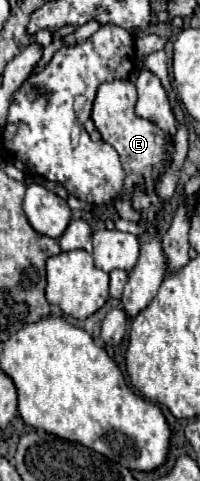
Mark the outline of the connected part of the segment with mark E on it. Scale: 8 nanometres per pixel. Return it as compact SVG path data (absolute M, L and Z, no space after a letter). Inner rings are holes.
M114 80L114 82L106 82L98 88L96 100L94 100L94 108L92 108L92 120L96 124L96 130L100 132L102 140L112 144L112 148L116 148L122 168L124 168L124 184L122 190L116 198L112 198L106 204L90 204L90 214L96 220L114 220L116 218L116 210L114 204L124 200L126 196L132 196L132 192L136 192L136 188L132 188L132 184L136 184L136 180L140 180L140 176L144 176L144 188L148 188L148 184L152 184L152 180L148 180L148 172L152 172L152 168L156 168L156 164L160 164L160 156L164 156L164 132L160 132L160 128L156 128L156 124L152 124L152 120L144 120L142 116L136 116L136 86L130 80Z

